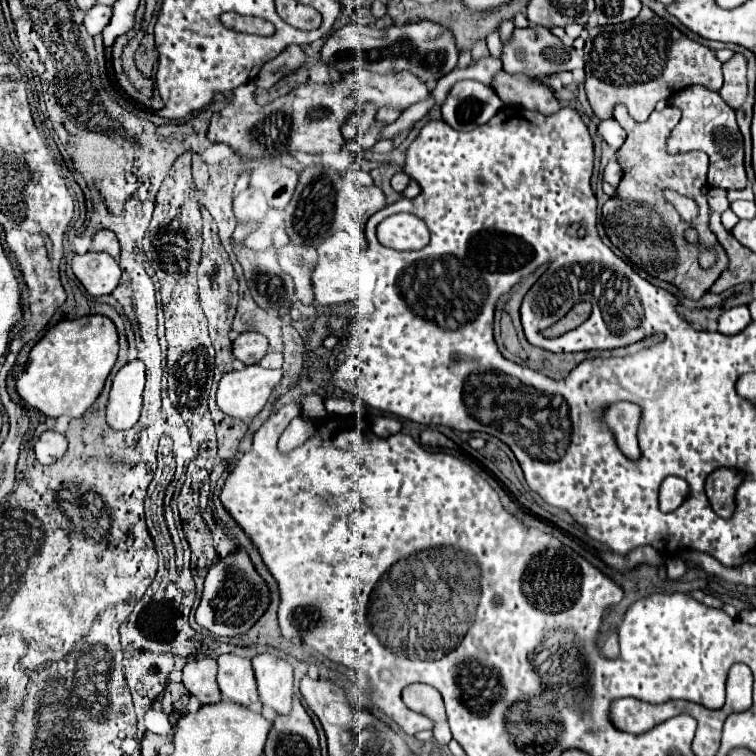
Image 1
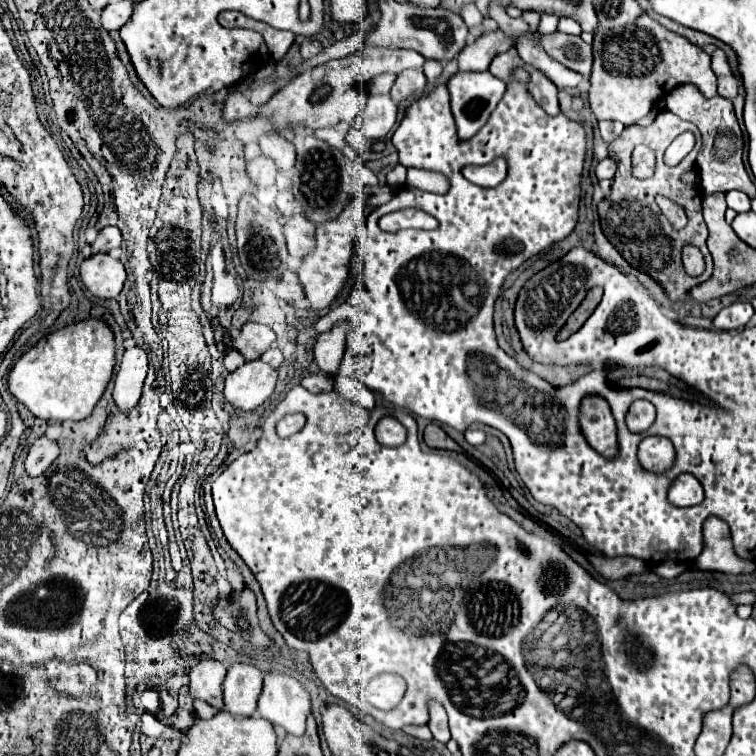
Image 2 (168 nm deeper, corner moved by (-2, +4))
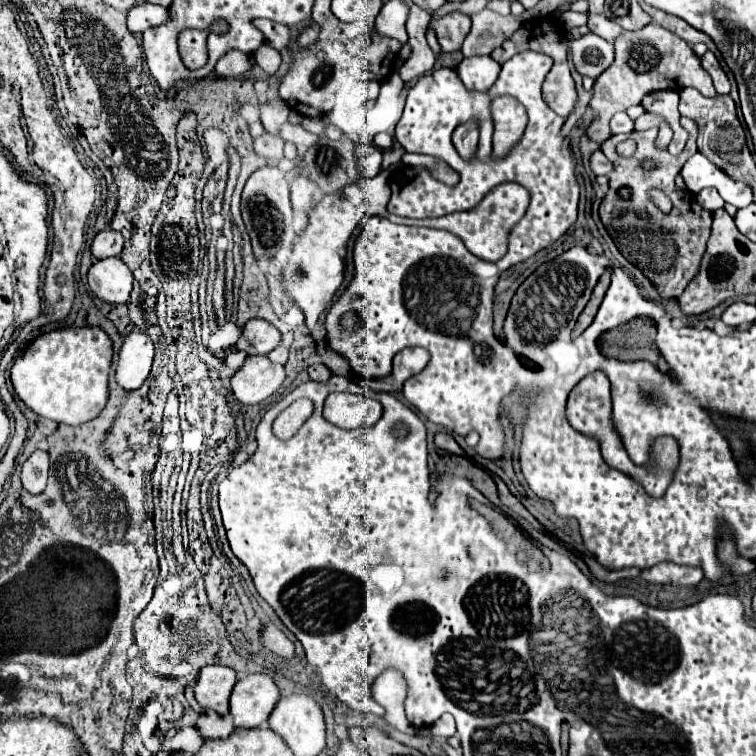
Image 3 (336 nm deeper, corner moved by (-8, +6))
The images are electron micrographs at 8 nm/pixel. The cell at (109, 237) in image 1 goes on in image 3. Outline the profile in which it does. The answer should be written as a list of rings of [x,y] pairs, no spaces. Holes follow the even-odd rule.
[[[103,229],[101,233],[97,233],[91,245],[91,253],[95,259],[121,255],[121,251],[123,251],[123,235],[113,229]]]

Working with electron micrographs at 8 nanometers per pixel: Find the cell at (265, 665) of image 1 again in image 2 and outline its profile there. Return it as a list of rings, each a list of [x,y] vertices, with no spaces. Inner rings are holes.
[[[267,673],[263,681],[263,693],[259,699],[257,715],[271,721],[273,725],[279,725],[289,735],[303,735],[307,729],[307,717],[311,715],[311,697],[297,679],[289,675]]]

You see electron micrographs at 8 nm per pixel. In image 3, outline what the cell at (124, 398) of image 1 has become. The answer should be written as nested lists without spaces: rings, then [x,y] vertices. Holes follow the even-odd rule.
[[[131,331],[121,347],[117,365],[117,383],[125,391],[137,391],[149,377],[153,365],[153,341],[141,333]]]

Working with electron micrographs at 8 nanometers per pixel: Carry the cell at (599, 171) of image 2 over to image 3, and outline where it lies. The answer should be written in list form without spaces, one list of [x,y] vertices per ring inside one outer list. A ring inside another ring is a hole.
[[[595,151],[591,155],[591,169],[593,169],[595,175],[609,175],[613,165],[611,165],[611,161],[601,151]]]

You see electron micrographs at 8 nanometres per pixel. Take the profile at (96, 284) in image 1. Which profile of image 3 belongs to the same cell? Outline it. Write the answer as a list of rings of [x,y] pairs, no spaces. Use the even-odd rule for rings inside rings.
[[[119,257],[95,261],[89,269],[91,291],[107,303],[127,303],[131,283],[133,283],[131,269]]]

